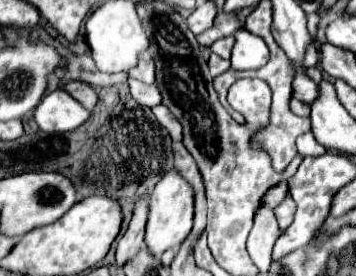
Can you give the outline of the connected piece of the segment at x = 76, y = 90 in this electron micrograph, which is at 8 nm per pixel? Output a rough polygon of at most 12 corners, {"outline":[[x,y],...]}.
{"outline":[[80,81],[64,83],[66,91],[88,111],[96,105],[96,91]]}

